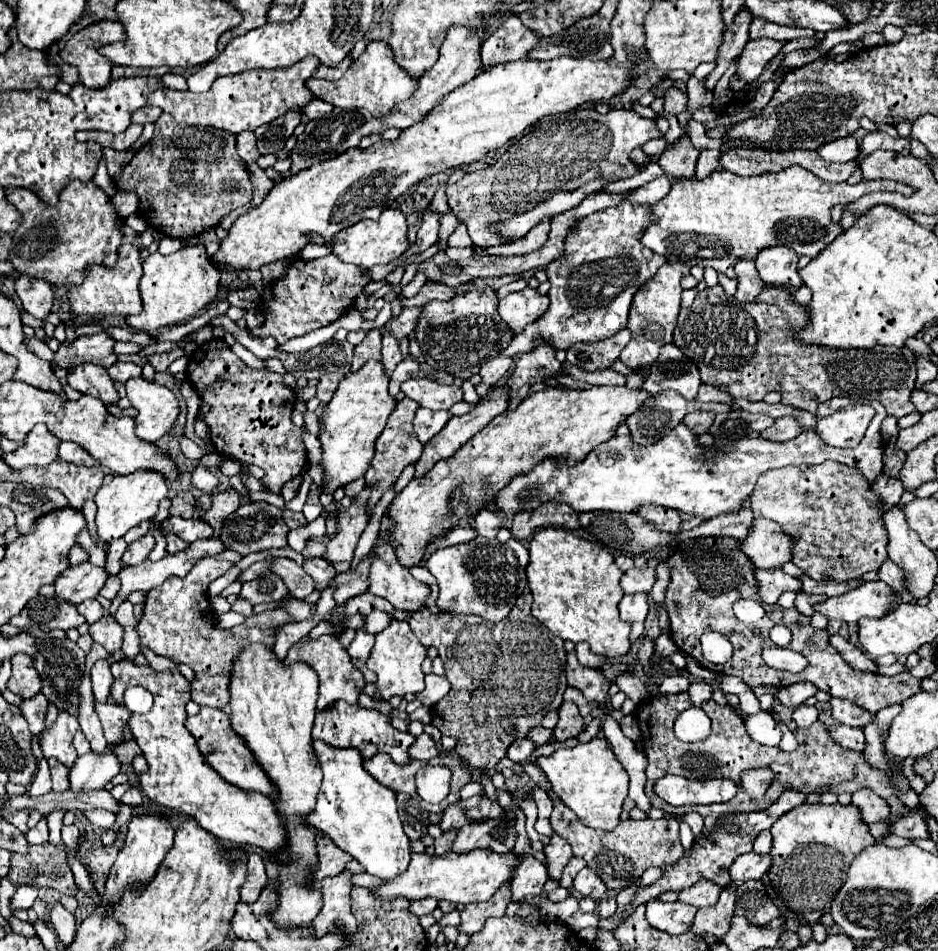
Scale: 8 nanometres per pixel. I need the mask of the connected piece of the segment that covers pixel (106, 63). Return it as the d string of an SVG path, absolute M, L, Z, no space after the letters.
M100 20L94 22L80 32L76 32L60 50L60 58L68 62L70 66L76 66L80 82L90 88L106 86L110 82L110 70L112 62L98 54L98 46L104 46L108 42L122 40L124 28L116 20Z

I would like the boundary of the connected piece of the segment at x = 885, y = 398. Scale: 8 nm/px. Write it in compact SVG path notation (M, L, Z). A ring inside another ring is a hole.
M722 286L704 288L696 294L690 308L680 310L678 324L674 330L674 344L698 366L702 382L712 386L728 386L728 394L734 398L746 398L750 402L762 400L768 392L776 390L782 394L782 404L790 404L796 408L804 408L808 412L816 412L816 406L834 398L834 396L852 396L852 398L868 398L884 404L886 412L894 418L902 418L914 412L914 404L910 394L914 390L916 380L916 354L902 346L874 346L874 354L870 350L838 350L816 344L798 342L798 330L804 330L810 320L810 308L792 300L792 294L778 286L768 286L760 292L754 302L738 302L732 296L726 296ZM736 316L742 316L736 326Z

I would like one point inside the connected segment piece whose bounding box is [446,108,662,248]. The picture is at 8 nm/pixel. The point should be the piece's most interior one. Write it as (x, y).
(558, 154)

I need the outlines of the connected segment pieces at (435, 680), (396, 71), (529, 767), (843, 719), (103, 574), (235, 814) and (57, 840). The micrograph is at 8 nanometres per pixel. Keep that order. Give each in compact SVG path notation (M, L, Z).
M426 674L426 688L420 694L416 694L416 698L426 706L434 706L434 702L444 698L448 690L450 690L450 682L446 680L446 676Z
M378 40L378 42L368 44L364 54L350 64L348 72L340 80L328 82L328 80L310 78L306 82L306 86L316 98L320 98L324 102L330 102L334 106L366 108L366 110L372 112L372 116L382 116L382 114L388 114L396 102L406 100L406 98L410 98L410 94L414 94L416 80L412 80L410 74L394 62L392 48L386 42Z
M526 764L526 766L524 766L524 772L532 778L532 782L534 782L538 788L544 788L544 790L550 790L550 788L552 788L550 780L546 778L546 774L544 774L538 766L534 766L534 764Z
M832 698L832 720L848 726L866 726L866 722L872 720L872 714L854 706L852 702L846 702L842 698Z
M82 562L78 566L66 568L54 580L54 588L56 588L56 594L66 602L80 604L88 598L96 598L106 578L108 578L108 572L104 568L92 566L90 562Z
M126 660L114 662L110 670L114 676L110 696L116 700L116 704L122 704L124 690L136 684L144 686L154 696L154 706L148 714L130 714L128 718L128 726L148 762L148 772L138 774L142 792L164 808L192 816L204 830L222 842L232 842L238 846L254 844L266 852L284 850L288 842L288 830L274 802L264 794L238 790L228 782L222 782L222 778L218 778L218 774L206 766L202 754L198 754L198 746L192 734L184 728L186 702L190 700L190 682L180 672L156 672L150 666L136 666L134 662Z
M56 810L52 814L48 814L48 828L50 828L50 840L48 844L52 846L64 846L62 838L60 838L60 828L62 828L62 818L64 818L64 810Z

